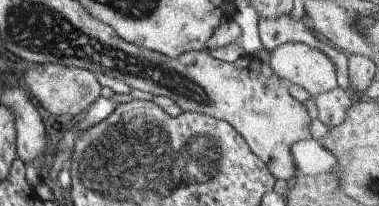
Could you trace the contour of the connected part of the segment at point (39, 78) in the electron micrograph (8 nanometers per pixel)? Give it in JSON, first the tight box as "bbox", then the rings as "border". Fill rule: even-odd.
{"bbox":[24,63,101,116],"border":[[[35,63],[35,66],[31,66],[31,70],[24,74],[24,79],[29,94],[35,97],[45,110],[55,115],[71,114],[75,116],[83,110],[87,111],[99,96],[101,88],[95,76],[87,70],[50,63]]]}

